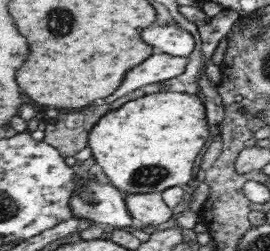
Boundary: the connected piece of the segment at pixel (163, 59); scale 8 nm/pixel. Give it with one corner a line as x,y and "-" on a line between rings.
159,53
159,55
151,55
149,59
145,59
141,65
137,65
135,69
131,69
121,87
109,95
105,101
111,103
123,95
127,95
129,91
141,89
145,85
151,83
159,83
159,81
168,81
174,79
177,75
181,75
187,67
189,58
187,55
169,55
168,53

